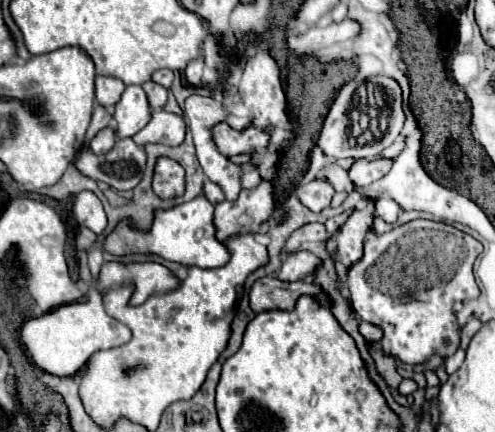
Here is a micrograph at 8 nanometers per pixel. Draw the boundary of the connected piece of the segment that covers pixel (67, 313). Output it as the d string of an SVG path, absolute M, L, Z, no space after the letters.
M91 291L85 301L59 305L41 317L29 319L21 331L21 341L31 361L39 369L55 373L59 377L75 375L93 353L123 345L129 339L131 339L131 329L105 313L97 291Z

